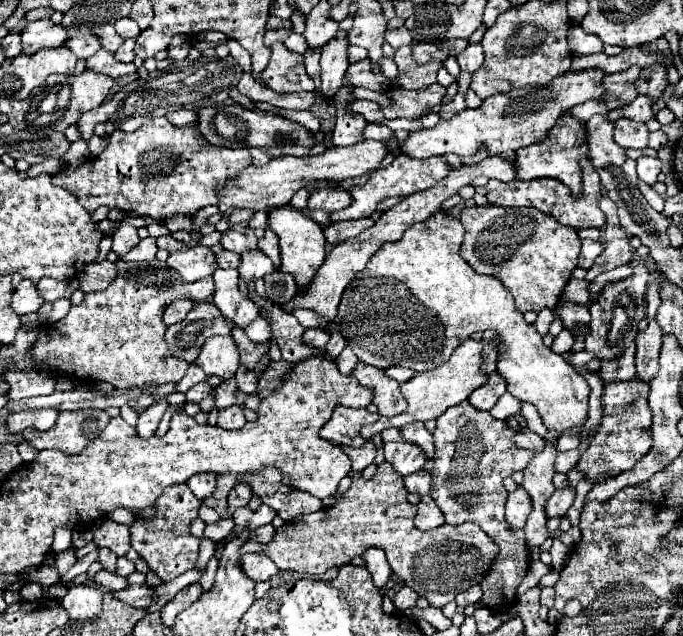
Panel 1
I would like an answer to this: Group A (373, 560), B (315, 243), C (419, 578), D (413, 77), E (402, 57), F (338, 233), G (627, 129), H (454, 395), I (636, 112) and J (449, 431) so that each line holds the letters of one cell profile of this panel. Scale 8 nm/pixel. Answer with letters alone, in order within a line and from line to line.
A
B
C
D E
F
G
H
I
J

